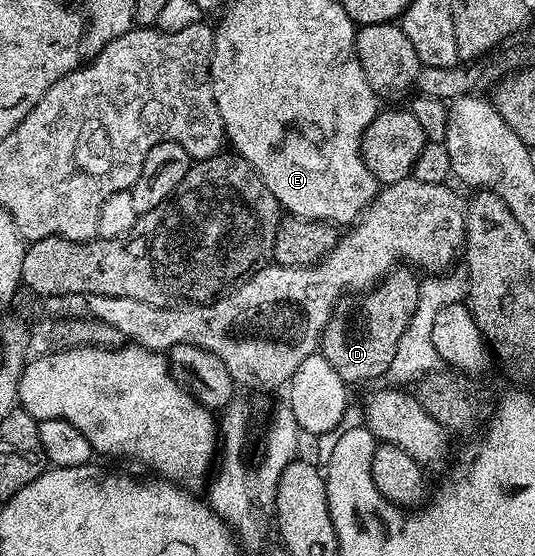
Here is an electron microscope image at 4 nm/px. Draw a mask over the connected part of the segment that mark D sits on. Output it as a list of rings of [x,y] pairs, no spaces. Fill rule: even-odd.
[[[409,267],[395,268],[389,276],[359,295],[351,308],[339,307],[324,326],[320,353],[347,385],[385,377],[400,343],[400,334],[408,330],[408,322],[412,322],[412,314],[416,314],[420,280],[413,274]]]

